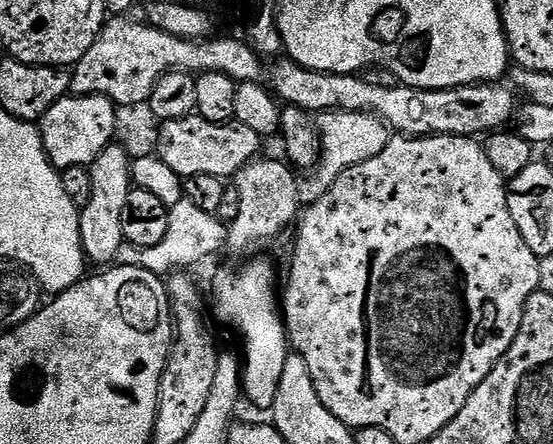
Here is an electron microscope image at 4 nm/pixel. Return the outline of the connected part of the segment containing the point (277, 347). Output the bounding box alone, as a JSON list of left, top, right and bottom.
[213,259,291,408]

